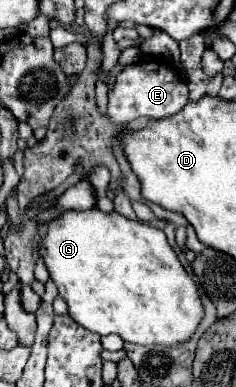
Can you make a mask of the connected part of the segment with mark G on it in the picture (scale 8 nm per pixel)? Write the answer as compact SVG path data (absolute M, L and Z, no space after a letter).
M97 206L89 210L57 212L55 218L45 222L39 258L45 262L51 280L57 284L61 298L67 302L69 314L75 316L75 322L101 336L119 334L123 340L135 344L177 346L193 336L203 318L197 286L169 246L165 232L145 222L133 222L119 212L107 214Z

